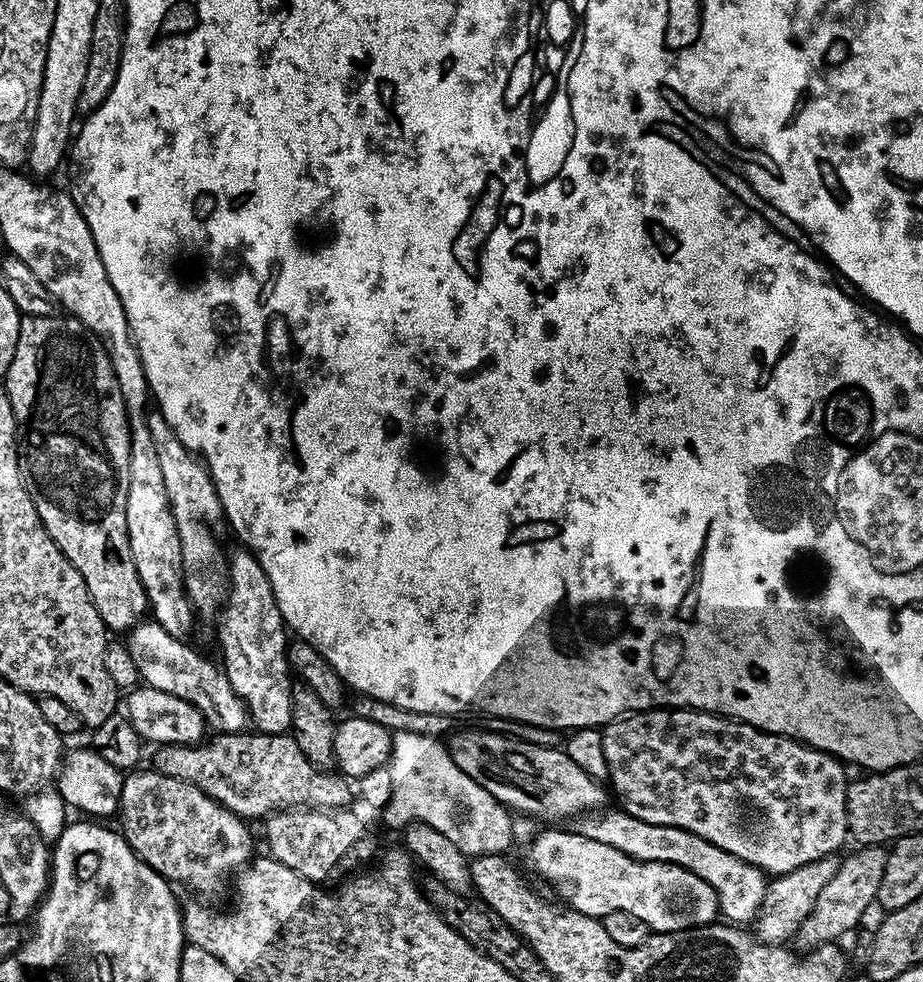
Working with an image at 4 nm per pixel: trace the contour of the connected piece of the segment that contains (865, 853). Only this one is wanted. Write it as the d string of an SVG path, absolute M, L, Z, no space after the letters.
M860 846L855 850L857 852L852 852L848 857L840 860L834 878L830 878L830 882L826 882L822 894L818 894L818 902L814 902L814 910L810 910L810 914L802 922L799 932L794 937L795 943L801 944L801 949L815 950L820 944L839 941L841 939L839 936L846 935L863 918L864 911L876 904L878 886L882 886L882 870L888 861L889 849L884 846Z

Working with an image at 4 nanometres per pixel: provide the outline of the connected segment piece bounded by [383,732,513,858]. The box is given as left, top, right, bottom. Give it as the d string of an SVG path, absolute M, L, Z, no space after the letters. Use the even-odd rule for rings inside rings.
M395 733L392 737L390 769L393 774L393 792L383 813L390 827L400 830L413 822L425 824L438 830L438 834L450 838L450 842L454 842L454 846L458 846L458 850L462 850L469 858L486 854L498 856L509 851L507 848L512 844L513 819L509 809L498 803L481 784L474 782L474 778L462 774L462 770L454 766L454 758L450 758L447 747L437 737Z

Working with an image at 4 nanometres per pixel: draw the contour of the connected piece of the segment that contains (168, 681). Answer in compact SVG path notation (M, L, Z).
M145 618L127 633L126 643L134 662L140 671L141 681L149 688L166 690L166 694L174 694L186 702L193 704L202 713L209 725L216 727L217 733L242 732L249 727L250 717L244 703L238 698L236 691L230 686L228 677L219 667L216 668L200 652L195 652L181 637L162 630L162 626L151 618Z

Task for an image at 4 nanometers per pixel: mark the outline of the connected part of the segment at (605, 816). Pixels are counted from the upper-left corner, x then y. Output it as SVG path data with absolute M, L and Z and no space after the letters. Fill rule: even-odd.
M601 811L599 814L585 815L579 821L581 824L578 824L578 831L586 838L594 838L598 842L606 842L606 846L614 846L616 850L622 850L622 854L635 860L677 864L698 874L698 878L702 878L715 890L716 896L720 899L720 912L725 921L755 921L769 885L765 873L761 872L759 868L734 858L734 854L726 854L726 850L706 842L706 838L698 838L698 834L690 834L686 830L674 826L642 822L630 815L629 812L615 811Z

